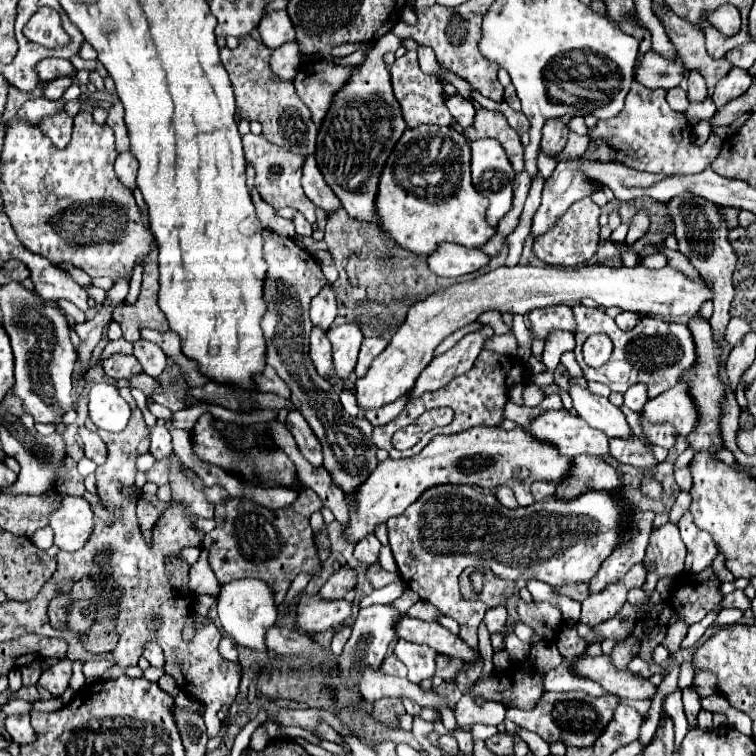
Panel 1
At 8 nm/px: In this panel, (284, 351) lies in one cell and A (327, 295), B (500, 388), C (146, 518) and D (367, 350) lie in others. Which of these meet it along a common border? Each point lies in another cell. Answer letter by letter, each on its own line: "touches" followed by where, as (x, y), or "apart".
A: touches (311, 301)
B: touches (372, 439)
C: apart
D: apart

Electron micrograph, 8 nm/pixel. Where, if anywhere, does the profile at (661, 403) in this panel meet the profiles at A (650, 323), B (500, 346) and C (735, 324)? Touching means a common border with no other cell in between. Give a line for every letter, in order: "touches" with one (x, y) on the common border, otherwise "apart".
A: touches (663, 391)
B: apart
C: apart

